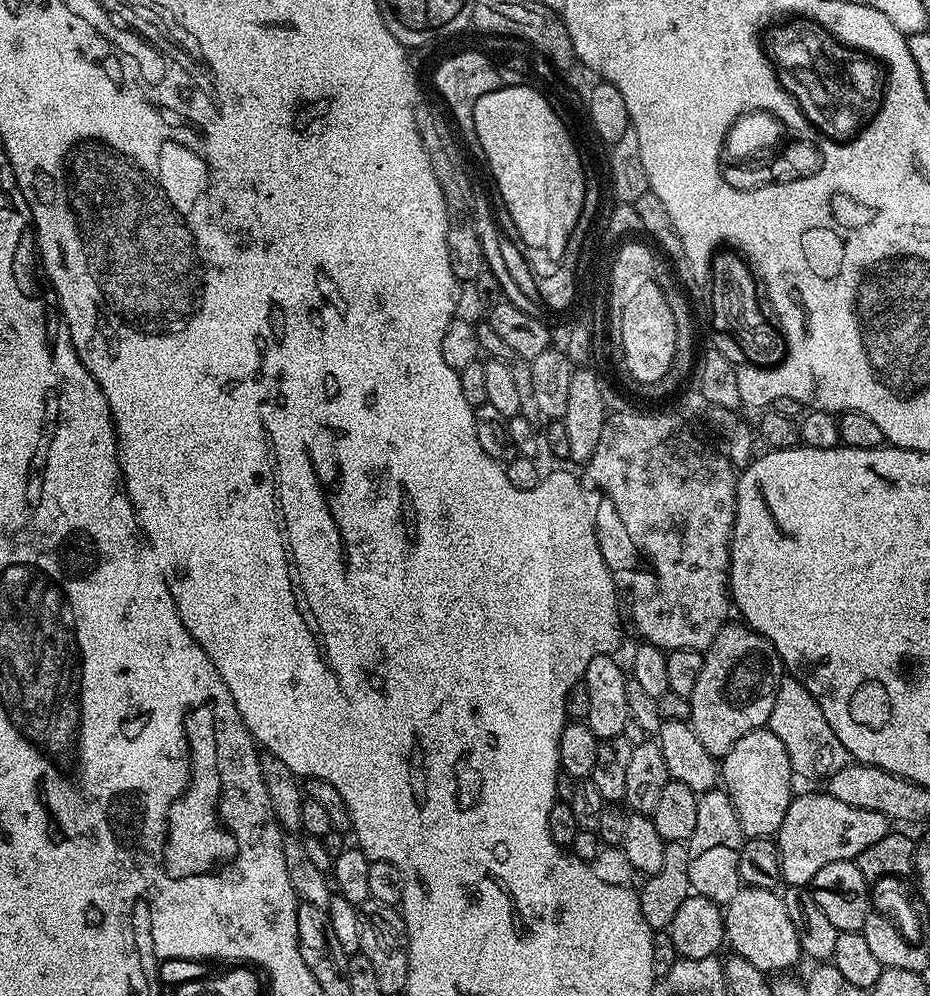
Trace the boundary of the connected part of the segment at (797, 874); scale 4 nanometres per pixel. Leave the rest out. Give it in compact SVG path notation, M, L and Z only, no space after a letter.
M827 790L793 795L786 818L782 818L782 826L774 837L780 855L780 879L793 888L811 885L814 874L818 874L826 862L855 860L866 846L874 846L889 830L887 816L858 806L846 806L846 802L838 802Z

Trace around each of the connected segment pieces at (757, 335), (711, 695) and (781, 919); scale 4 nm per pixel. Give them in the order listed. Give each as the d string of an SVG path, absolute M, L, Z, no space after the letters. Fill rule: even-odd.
M732 250L717 251L712 258L711 288L712 312L716 315L715 327L721 332L728 332L741 344L742 350L747 353L747 363L755 364L758 368L772 368L779 364L782 359L780 351L785 347L784 337L777 325L764 317L760 300L756 297L758 284L744 257Z
M743 622L732 623L725 623L714 638L714 642L704 652L702 674L698 674L698 682L690 697L692 705L690 723L694 734L698 734L698 742L706 746L708 753L717 758L723 758L730 750L730 746L734 746L734 742L742 738L742 734L750 734L750 730L767 725L770 710L774 710L774 698L778 694L778 686L786 675L780 655L766 637Z
M742 886L734 898L730 898L724 913L724 935L731 951L742 957L765 974L780 974L792 970L802 953L798 946L798 934L786 914L783 895L771 888Z

